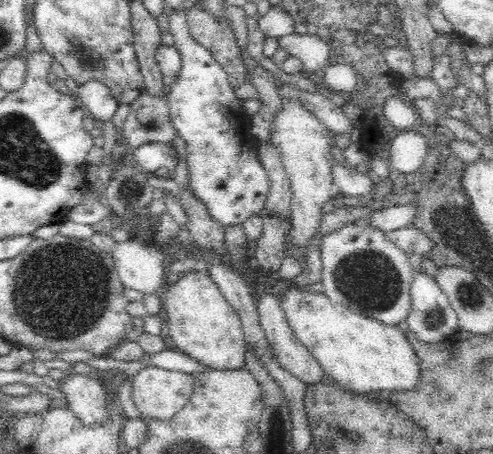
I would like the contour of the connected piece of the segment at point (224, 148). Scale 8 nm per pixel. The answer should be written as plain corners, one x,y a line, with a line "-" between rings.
180,7
173,10
170,19
169,31
174,35
174,47
180,52
182,58
181,70
177,82
170,87
167,96
169,104
169,115
175,131
186,141
187,164
190,175
190,189
192,193
202,201
208,209
212,218
222,223
224,228
231,224
242,224
252,215
262,214
270,181
266,170
264,170
256,149
256,138
251,133
251,121
243,114
242,100
235,96
230,87
228,76
218,62
214,61
210,52
205,47
198,45
189,32
188,10

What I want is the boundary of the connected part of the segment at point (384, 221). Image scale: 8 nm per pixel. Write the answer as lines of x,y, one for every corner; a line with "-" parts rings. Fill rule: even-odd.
416,203
389,206
376,211
371,217
366,219
372,223
372,226
378,227
378,229
386,233
414,227
416,210
418,210

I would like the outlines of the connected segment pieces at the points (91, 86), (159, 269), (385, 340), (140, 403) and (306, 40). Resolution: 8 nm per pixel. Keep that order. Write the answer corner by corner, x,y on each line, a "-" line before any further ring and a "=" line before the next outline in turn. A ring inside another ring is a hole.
98,81
88,82
77,87
75,95
79,105
97,125
101,125
103,122
112,122
119,105
104,84
=
136,237
116,242
112,258
126,289
138,290
144,298
164,291
164,256
150,242
=
292,287
289,288
283,295
280,295
281,306
284,313
286,313
288,324
290,329
294,333
294,336
298,338
300,343
304,345
310,354
320,363
323,368
323,372
328,375
331,379
334,379
344,390
353,392
354,394
370,394
370,392
408,392
412,390
418,382
420,382
420,374
422,374
422,369
420,369
420,359
418,355
414,353
414,347
410,344
410,336
408,333
401,331
398,326
390,326
378,322
378,320
364,316
358,312
344,307
343,305
333,304
330,300
323,294
322,290
318,288
301,288
=
146,366
131,376
132,396
141,418
166,422
174,418
190,400
194,392
194,378
183,372
166,370
154,366
=
290,34
279,39
279,48
301,61
308,75
327,67
329,58
328,44
314,34

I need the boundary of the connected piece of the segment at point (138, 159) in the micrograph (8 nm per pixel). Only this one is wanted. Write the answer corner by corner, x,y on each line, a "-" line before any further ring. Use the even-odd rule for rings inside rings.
144,143
134,150
132,158
144,173
160,178
172,179
177,168
177,154
172,143

